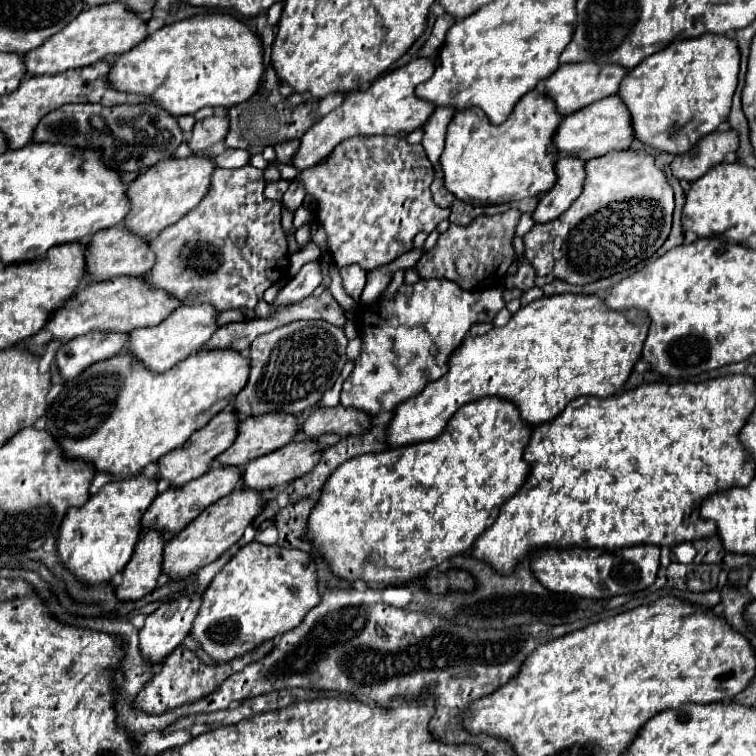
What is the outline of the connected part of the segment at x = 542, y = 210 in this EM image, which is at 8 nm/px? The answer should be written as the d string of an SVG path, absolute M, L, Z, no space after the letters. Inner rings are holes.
M561 157L555 163L557 183L541 199L533 211L535 223L549 223L557 219L581 195L585 179L585 163L575 157Z

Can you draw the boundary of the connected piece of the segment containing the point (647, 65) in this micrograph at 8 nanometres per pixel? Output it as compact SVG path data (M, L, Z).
M705 35L689 41L673 41L631 69L617 95L631 113L635 139L657 151L683 155L697 141L713 133L729 115L737 87L739 47L727 35Z

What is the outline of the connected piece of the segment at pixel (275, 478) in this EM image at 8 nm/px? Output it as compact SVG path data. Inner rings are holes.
M297 439L285 447L253 459L241 475L245 489L275 489L311 471L321 457L321 449L311 439Z

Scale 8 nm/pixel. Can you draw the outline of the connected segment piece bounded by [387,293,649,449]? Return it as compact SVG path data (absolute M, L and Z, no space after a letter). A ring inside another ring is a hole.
M565 293L537 299L521 307L505 327L493 327L489 333L479 337L467 335L463 343L451 353L447 361L449 371L441 379L425 385L419 395L393 409L393 417L387 427L387 447L397 449L439 437L447 427L447 421L461 405L481 397L501 397L511 401L527 425L541 425L557 417L565 405L577 397L615 395L619 389L623 389L633 365L641 359L641 347L647 337L647 329L647 313L637 309L611 311L601 299L593 295Z

